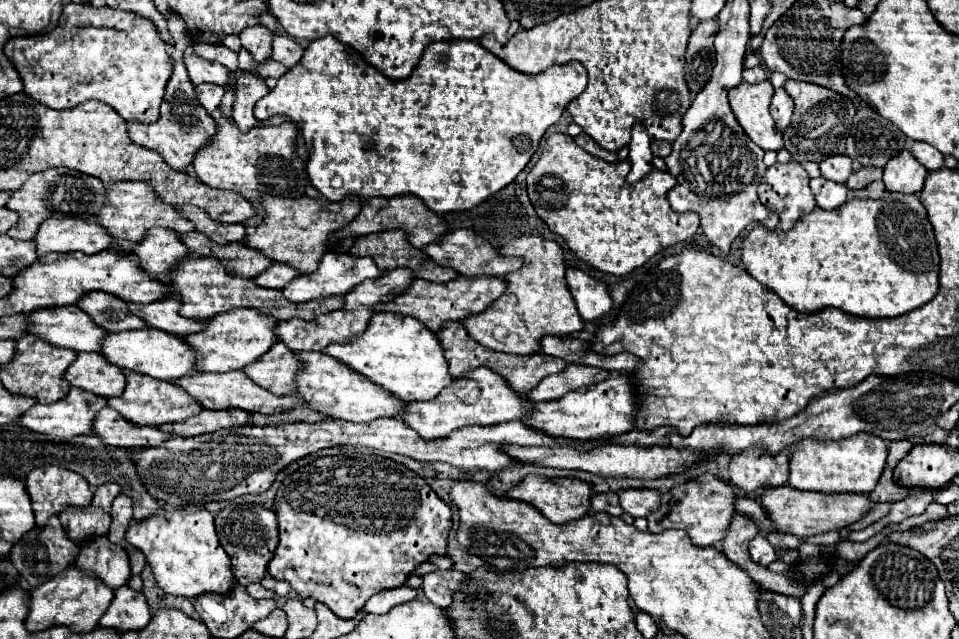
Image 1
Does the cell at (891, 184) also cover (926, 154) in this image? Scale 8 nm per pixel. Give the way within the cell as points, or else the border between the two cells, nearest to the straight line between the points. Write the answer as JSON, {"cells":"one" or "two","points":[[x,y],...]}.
{"cells":"two","points":[[908,148],[910,150],[910,153],[914,156],[914,159],[917,159],[918,163],[921,163],[924,167],[927,167],[929,172]]}

